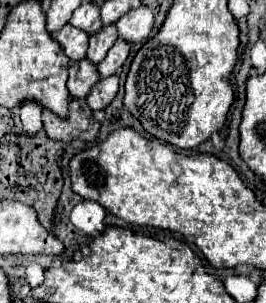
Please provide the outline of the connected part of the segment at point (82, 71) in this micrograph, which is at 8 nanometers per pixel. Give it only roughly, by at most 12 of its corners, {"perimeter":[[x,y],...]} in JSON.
{"perimeter":[[87,58],[69,66],[67,88],[87,98],[99,72]]}

